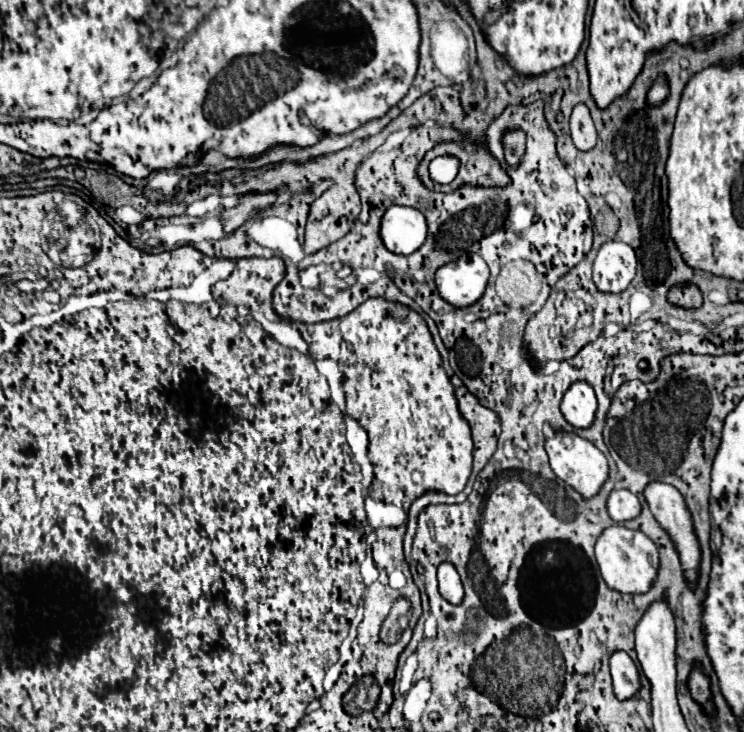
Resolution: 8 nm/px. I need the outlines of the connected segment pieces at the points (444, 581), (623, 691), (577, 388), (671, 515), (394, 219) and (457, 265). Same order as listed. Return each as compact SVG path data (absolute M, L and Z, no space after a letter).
M444 562L438 566L438 584L440 584L440 594L452 602L452 604L460 604L464 598L464 588L458 576L458 570L452 562Z
M614 650L610 654L610 674L614 684L614 694L618 700L626 700L638 692L640 688L638 670L632 658L624 650Z
M578 380L568 388L560 406L564 418L576 428L588 428L594 420L596 408L598 404L596 404L594 390L584 380Z
M658 480L646 484L644 498L646 498L654 518L676 542L686 576L690 582L694 582L698 564L700 564L700 546L696 540L696 534L692 528L692 518L690 518L684 498L680 496L680 492L674 486L658 482Z
M392 206L380 222L382 242L390 252L412 254L424 244L428 234L426 216L412 206Z
M464 254L438 268L436 286L446 302L464 308L480 300L488 284L488 276L488 264L480 254Z

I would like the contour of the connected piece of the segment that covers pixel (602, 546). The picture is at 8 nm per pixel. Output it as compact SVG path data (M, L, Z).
M614 524L604 528L604 532L596 540L596 560L600 566L600 574L604 582L618 592L626 594L644 594L656 578L658 572L658 550L654 542L640 530L626 528L622 524Z

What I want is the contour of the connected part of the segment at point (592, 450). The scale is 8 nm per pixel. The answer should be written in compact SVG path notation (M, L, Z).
M556 430L552 438L546 438L544 446L546 446L548 458L550 458L550 466L552 466L554 474L560 480L570 484L584 498L590 498L590 496L594 496L600 490L602 482L608 476L608 462L606 462L606 456L590 440L586 440L586 438L582 438L582 436L574 434L574 432Z

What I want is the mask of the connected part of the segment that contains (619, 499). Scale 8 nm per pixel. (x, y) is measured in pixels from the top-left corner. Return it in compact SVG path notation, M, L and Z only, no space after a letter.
M614 488L608 494L608 512L610 512L612 520L626 522L626 520L636 518L640 514L640 502L630 490Z

